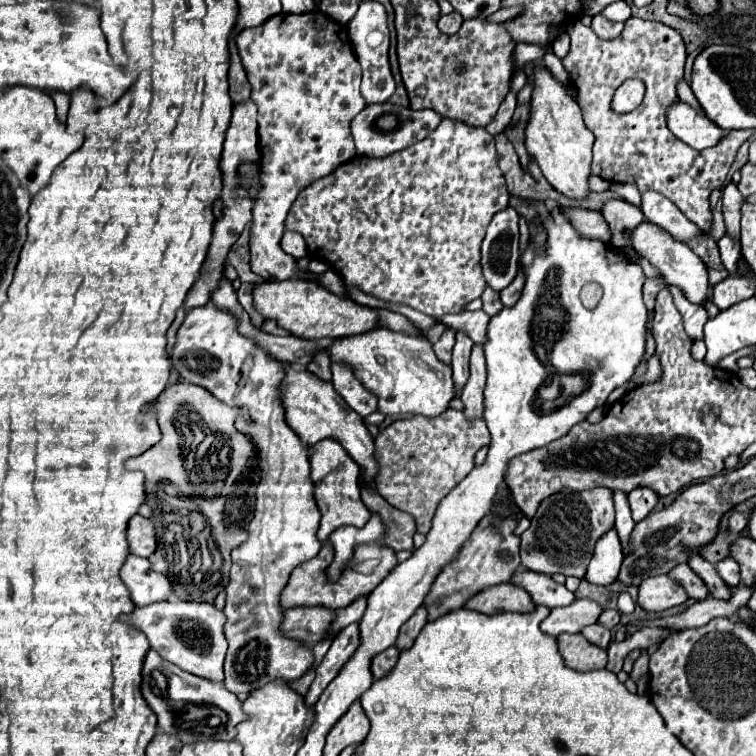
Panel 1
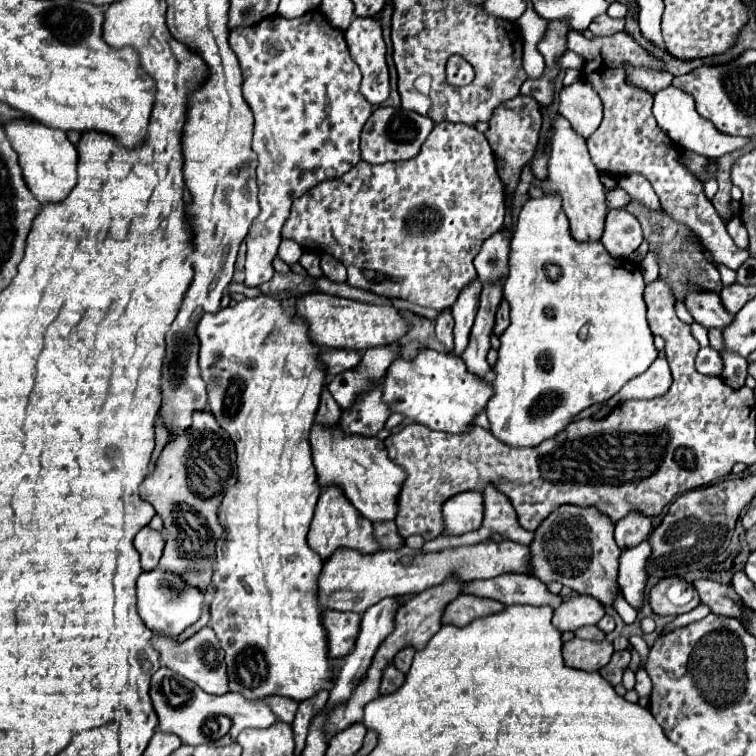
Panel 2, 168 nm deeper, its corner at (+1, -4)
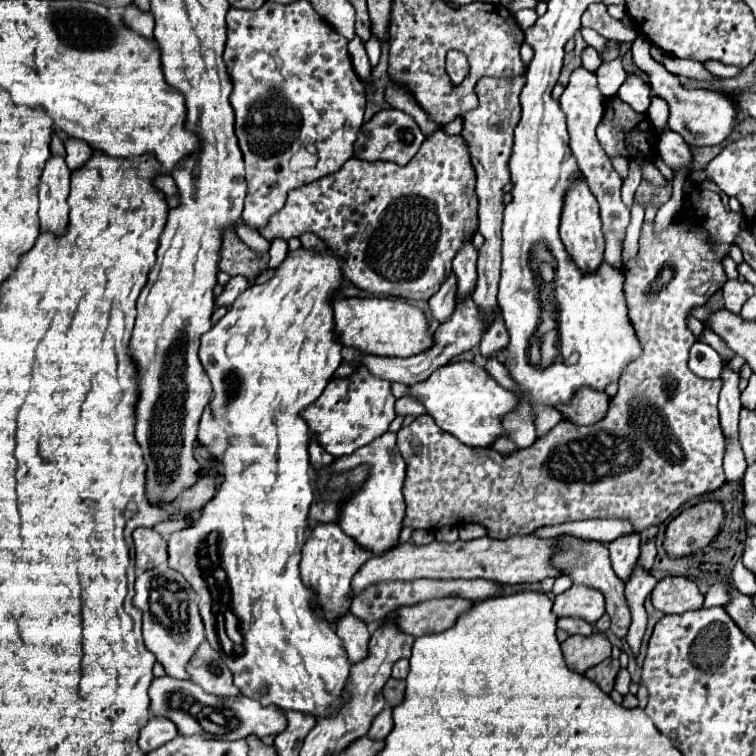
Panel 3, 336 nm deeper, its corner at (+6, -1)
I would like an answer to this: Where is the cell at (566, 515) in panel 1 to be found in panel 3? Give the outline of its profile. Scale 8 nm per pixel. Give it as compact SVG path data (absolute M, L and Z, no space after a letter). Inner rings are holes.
M560 536L560 538L562 538L562 544L560 544L562 552L554 554L552 562L556 566L560 566L566 572L566 576L570 576L574 580L574 584L590 586L590 588L596 588L604 594L606 612L612 618L610 630L618 638L624 638L628 634L628 626L630 626L630 608L628 608L628 602L626 602L626 596L624 596L624 582L616 578L612 566L610 566L608 548L602 542L594 542L594 540L582 540L582 538L572 538L572 536Z

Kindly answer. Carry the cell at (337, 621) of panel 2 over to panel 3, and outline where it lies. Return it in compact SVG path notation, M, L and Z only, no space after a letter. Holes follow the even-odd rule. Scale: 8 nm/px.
M352 614L342 616L336 622L336 634L342 638L344 648L348 652L348 658L352 664L362 662L368 656L368 640L370 640L370 632L366 628L366 624L358 618L354 618Z

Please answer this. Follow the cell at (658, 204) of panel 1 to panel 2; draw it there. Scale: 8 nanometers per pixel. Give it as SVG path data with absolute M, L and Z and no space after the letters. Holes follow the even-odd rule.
M631 173L627 177L623 177L619 181L619 187L623 187L631 199L639 201L641 205L645 205L647 209L659 209L661 211L661 205L659 205L659 197L655 197L655 191L651 189L651 183L643 177L643 175L637 175L637 173Z

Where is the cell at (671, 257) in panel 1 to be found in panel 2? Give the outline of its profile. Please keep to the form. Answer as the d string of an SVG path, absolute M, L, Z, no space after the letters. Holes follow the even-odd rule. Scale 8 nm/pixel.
M687 285L687 297L685 297L685 307L691 313L691 317L701 323L703 327L711 329L723 329L731 323L733 315L727 313L721 305L721 299L713 291L703 291L697 285Z

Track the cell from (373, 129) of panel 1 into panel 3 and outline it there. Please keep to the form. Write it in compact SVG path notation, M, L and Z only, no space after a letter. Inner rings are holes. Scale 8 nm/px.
M388 108L388 110L380 110L378 114L374 114L372 120L360 128L358 140L354 144L354 156L360 160L368 160L368 162L388 160L388 162L396 162L398 166L406 166L416 156L422 142L424 142L424 136L418 130L416 122L408 114Z

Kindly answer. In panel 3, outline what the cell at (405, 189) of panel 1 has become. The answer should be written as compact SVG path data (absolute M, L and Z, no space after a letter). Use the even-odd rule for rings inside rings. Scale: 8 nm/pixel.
M438 130L402 168L394 162L366 162L350 158L338 172L292 190L284 208L258 232L268 242L276 238L290 240L304 232L318 234L334 254L346 254L342 272L358 288L406 300L428 300L450 276L452 258L464 244L464 238L478 228L478 198L474 186L476 174L466 142L460 134L446 136Z

